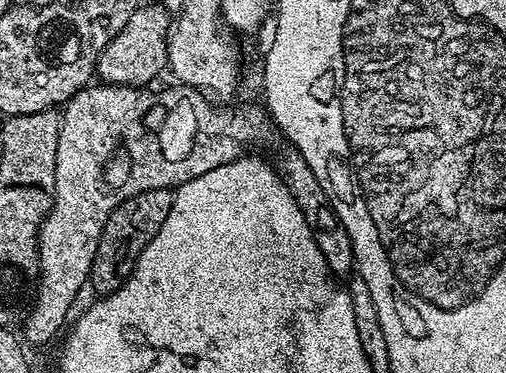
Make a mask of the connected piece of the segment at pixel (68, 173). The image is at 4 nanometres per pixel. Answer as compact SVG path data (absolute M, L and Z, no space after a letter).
M115 83L96 86L83 87L62 107L58 157L54 165L54 205L40 226L40 277L34 284L36 300L22 319L23 338L29 344L48 343L65 330L73 314L72 306L89 282L102 229L122 201L150 189L175 189L194 181L202 177L202 173L210 173L210 169L218 169L218 165L226 165L251 152L248 151L251 147L258 146L267 137L268 127L270 131L270 119L263 106L215 107L205 92L194 87L171 85L165 91L152 91L142 87L117 87Z

